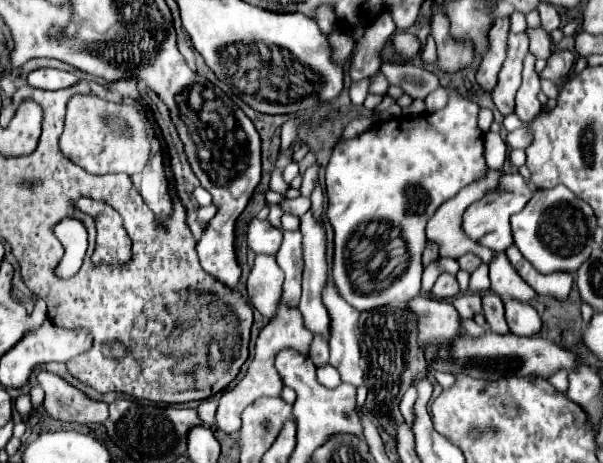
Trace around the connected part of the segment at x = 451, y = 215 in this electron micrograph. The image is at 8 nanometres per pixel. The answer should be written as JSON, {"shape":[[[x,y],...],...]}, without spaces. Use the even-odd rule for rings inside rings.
{"shape":[[[488,168],[486,170],[486,174],[482,176],[482,178],[478,178],[478,180],[474,180],[474,182],[470,182],[468,186],[464,186],[454,198],[450,198],[450,200],[446,200],[438,210],[436,210],[436,214],[428,220],[428,226],[426,226],[426,236],[428,236],[428,240],[432,240],[432,242],[436,242],[438,244],[438,248],[440,248],[440,256],[446,256],[446,258],[460,258],[460,256],[464,256],[466,252],[474,252],[476,256],[480,256],[482,258],[482,262],[484,264],[490,264],[492,260],[494,260],[494,254],[496,252],[486,252],[486,250],[482,250],[476,242],[470,242],[464,234],[462,234],[462,228],[460,228],[460,224],[462,224],[462,214],[464,214],[464,210],[472,204],[472,202],[478,202],[478,200],[482,200],[488,192],[492,192],[492,190],[496,190],[498,186],[500,186],[500,178],[504,176],[504,170],[494,170],[494,168]]]}

